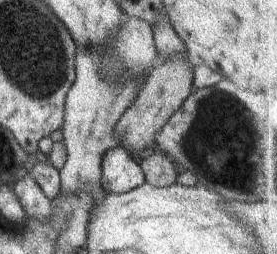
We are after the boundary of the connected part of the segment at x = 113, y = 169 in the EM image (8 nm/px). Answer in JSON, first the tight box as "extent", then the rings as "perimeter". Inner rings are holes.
{"extent":[101,146,145,195],"perimeter":[[[116,146],[106,151],[102,157],[101,169],[101,187],[106,194],[120,195],[145,182],[142,168],[124,147]]]}

